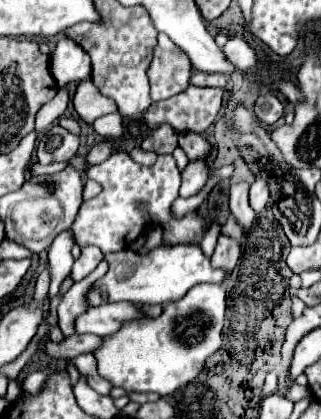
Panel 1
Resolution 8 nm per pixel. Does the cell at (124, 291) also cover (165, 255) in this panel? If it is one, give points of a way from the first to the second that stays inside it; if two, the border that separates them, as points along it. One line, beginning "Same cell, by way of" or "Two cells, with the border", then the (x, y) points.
Same cell, by way of (124, 288), (163, 273)

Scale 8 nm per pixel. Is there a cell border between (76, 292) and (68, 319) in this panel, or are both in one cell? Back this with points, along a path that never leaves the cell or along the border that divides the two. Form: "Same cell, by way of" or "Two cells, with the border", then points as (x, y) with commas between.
Same cell, by way of (63, 314)

